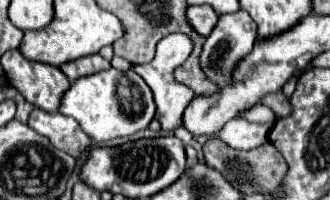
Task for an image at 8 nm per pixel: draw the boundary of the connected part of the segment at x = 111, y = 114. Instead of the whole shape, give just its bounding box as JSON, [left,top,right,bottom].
[60,67,156,143]

